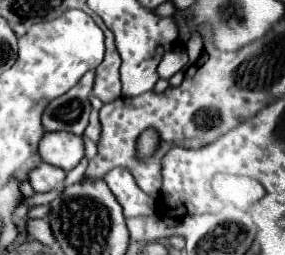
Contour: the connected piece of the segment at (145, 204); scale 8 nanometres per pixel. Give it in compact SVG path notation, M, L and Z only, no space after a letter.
M115 168L111 170L111 174L107 174L105 178L107 186L111 188L111 192L115 194L117 202L123 206L123 214L125 218L133 218L133 216L155 216L159 212L159 204L155 198L151 198L149 194L145 194L129 168Z

